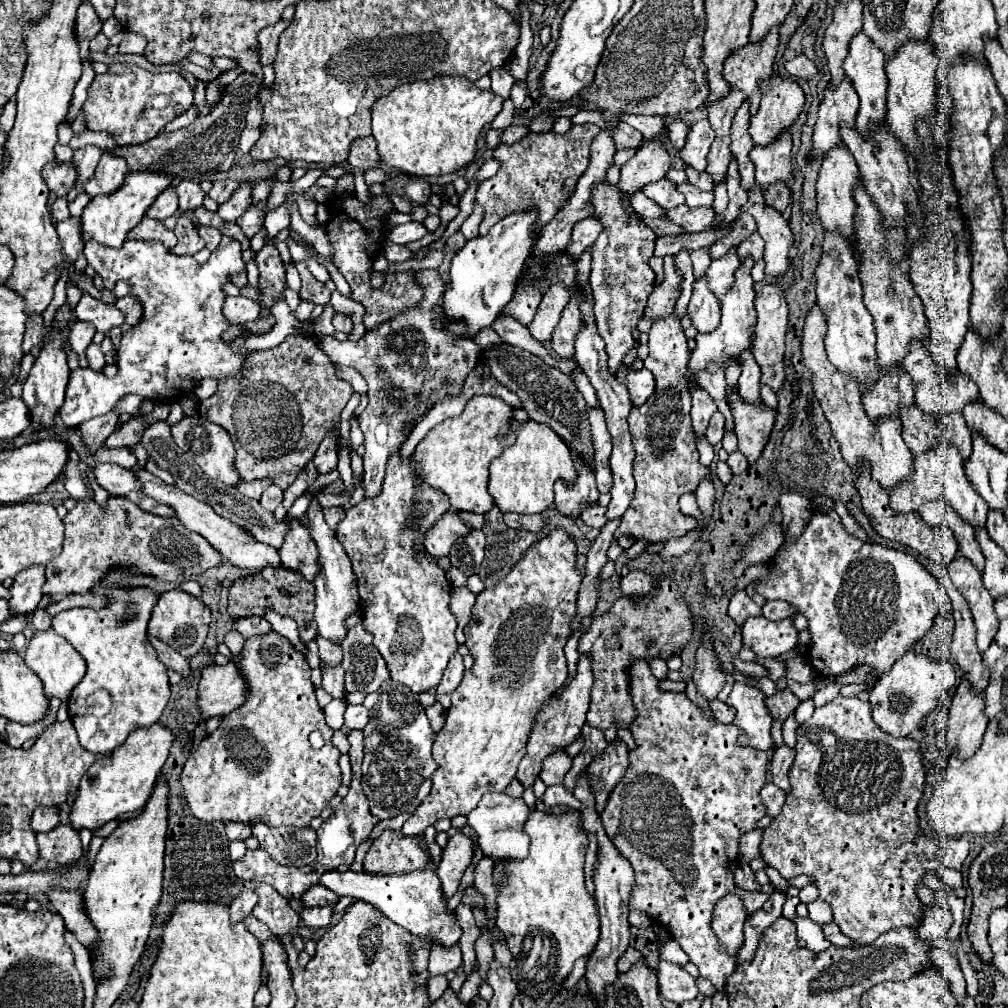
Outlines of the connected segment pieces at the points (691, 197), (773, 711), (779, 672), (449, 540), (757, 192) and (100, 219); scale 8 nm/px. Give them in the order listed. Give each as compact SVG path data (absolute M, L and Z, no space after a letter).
M688 182L678 184L678 190L686 196L688 206L712 206L714 202L714 192L700 192L698 188L692 188L692 184Z
M786 688L786 690L778 690L772 698L766 698L766 706L770 710L770 716L774 720L780 720L784 722L792 712L794 708L800 704L800 700Z
M760 658L758 662L762 662L764 666L768 669L768 677L773 681L777 681L782 677L785 677L785 667L781 662L771 658Z
M452 510L440 516L440 520L426 532L424 548L430 556L446 556L450 552L450 546L464 534L470 532L470 526L466 526Z
M754 186L752 192L748 192L748 202L742 206L742 210L754 216L758 234L766 242L764 250L766 276L780 276L790 266L788 250L794 242L794 234L784 216L764 202L764 194L766 194L764 188Z
M134 172L128 174L124 184L108 196L96 196L90 200L90 204L82 212L82 244L96 240L98 244L106 244L108 248L122 248L128 232L142 220L150 204L156 200L156 196L166 190L172 182L172 176L152 174L152 172Z

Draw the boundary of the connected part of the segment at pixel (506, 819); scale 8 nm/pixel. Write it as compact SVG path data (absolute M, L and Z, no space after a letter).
M488 792L482 796L480 804L468 814L468 824L478 832L478 842L480 850L486 856L492 856L494 860L498 858L520 858L528 854L528 844L530 838L522 834L522 826L530 814L530 808L526 806L524 798L512 798L504 792Z

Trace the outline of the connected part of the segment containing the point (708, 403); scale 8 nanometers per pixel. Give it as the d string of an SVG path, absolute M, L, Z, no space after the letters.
M700 386L692 388L690 394L692 394L692 412L690 412L690 416L692 416L694 432L696 434L704 434L706 426L708 426L708 420L716 412L716 404L710 398L710 394L704 388L700 388Z

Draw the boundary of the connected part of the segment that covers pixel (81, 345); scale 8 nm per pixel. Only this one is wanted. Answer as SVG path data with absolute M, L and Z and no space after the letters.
M76 320L74 324L72 324L72 328L70 328L70 338L68 338L68 342L70 342L70 348L78 354L78 362L80 362L80 366L88 366L88 362L86 362L86 348L92 344L92 336L94 336L94 326L90 326L90 324L86 324L86 322L80 322L80 320Z

